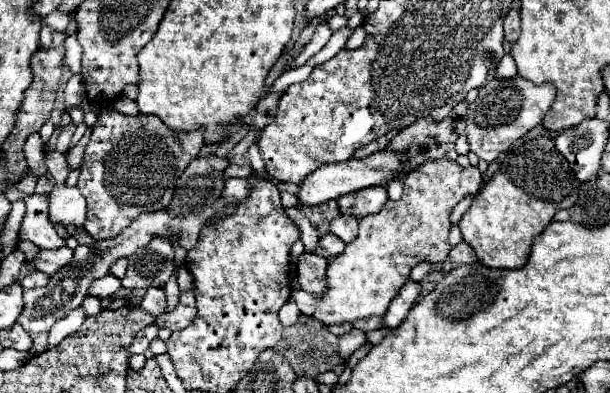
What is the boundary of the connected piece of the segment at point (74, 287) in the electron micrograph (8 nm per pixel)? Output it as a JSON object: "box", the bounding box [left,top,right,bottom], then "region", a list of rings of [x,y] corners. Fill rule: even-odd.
{"box":[17,173,267,355],"region":[[[251,173],[249,177],[243,177],[243,179],[227,179],[225,183],[225,191],[223,195],[207,205],[207,207],[201,207],[201,209],[195,209],[191,213],[187,213],[187,217],[181,217],[181,215],[173,215],[171,211],[155,211],[155,213],[141,213],[133,225],[129,225],[127,229],[123,229],[117,237],[111,237],[107,241],[95,241],[93,245],[79,245],[73,253],[73,259],[69,265],[65,265],[63,269],[59,269],[45,287],[41,289],[25,289],[23,291],[23,311],[17,319],[17,323],[29,333],[29,337],[33,339],[33,345],[31,345],[31,355],[39,355],[47,349],[47,335],[49,335],[49,329],[55,321],[63,319],[65,315],[69,315],[75,307],[79,307],[83,303],[83,299],[87,297],[87,289],[91,287],[91,283],[99,277],[105,277],[109,273],[109,265],[113,265],[117,259],[121,257],[129,257],[131,253],[135,253],[139,247],[145,247],[153,237],[165,237],[165,239],[171,239],[175,235],[175,239],[179,241],[179,245],[189,251],[195,247],[201,231],[205,225],[209,225],[211,221],[217,221],[219,217],[227,217],[227,213],[233,213],[233,209],[237,207],[237,203],[241,203],[249,193],[251,189],[255,187],[257,181],[261,179],[267,179],[267,173]]]}

